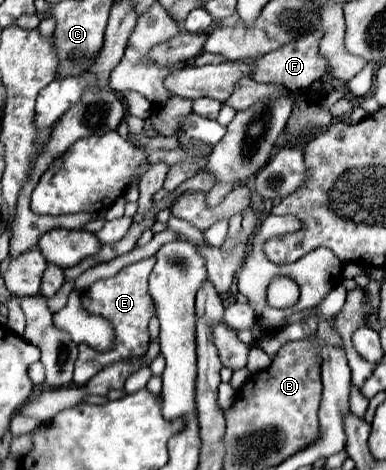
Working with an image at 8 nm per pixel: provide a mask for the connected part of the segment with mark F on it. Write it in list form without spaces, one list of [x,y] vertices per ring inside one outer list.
[[[313,29],[313,31],[307,31],[305,35],[293,39],[291,43],[283,45],[281,49],[275,49],[275,51],[259,57],[255,61],[255,73],[251,73],[251,77],[257,83],[277,83],[277,85],[283,85],[283,87],[287,87],[293,93],[307,91],[309,85],[313,81],[317,81],[317,79],[323,79],[323,75],[329,69],[329,63],[319,53],[319,39],[321,37],[323,37],[323,31],[321,29]]]

